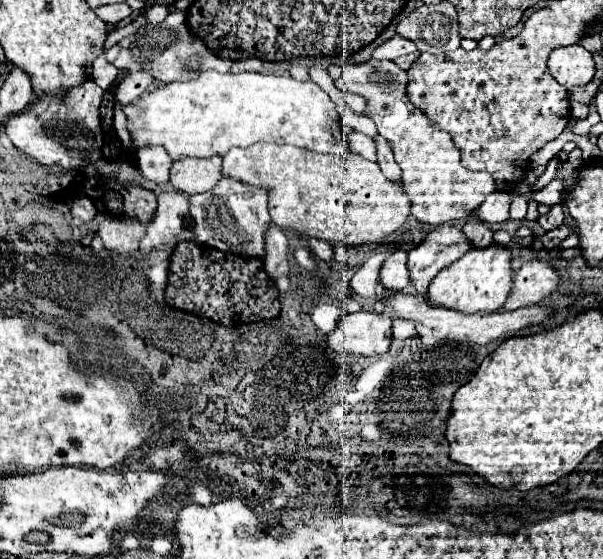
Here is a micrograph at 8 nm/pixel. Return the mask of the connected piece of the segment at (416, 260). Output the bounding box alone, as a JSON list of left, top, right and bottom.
[408,225,470,293]

